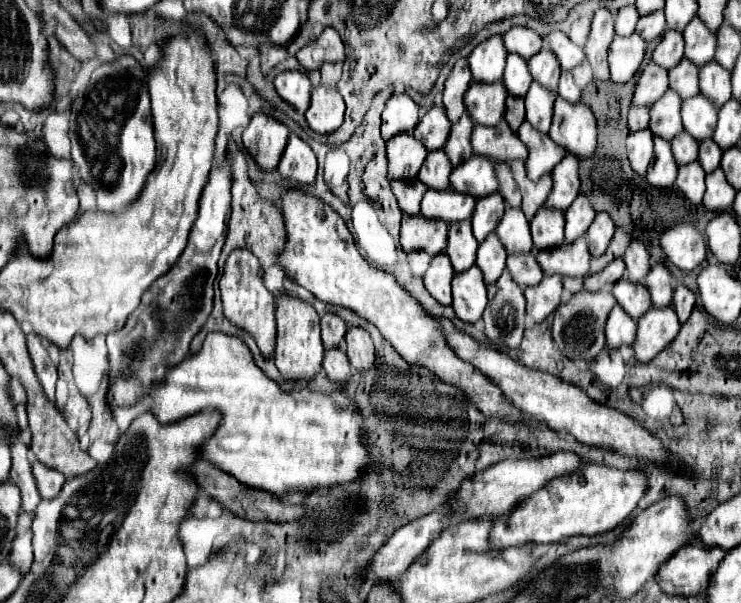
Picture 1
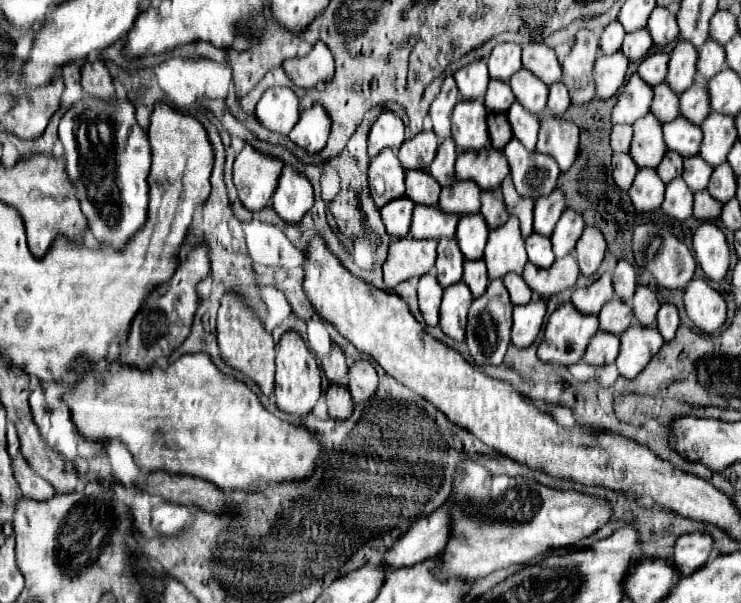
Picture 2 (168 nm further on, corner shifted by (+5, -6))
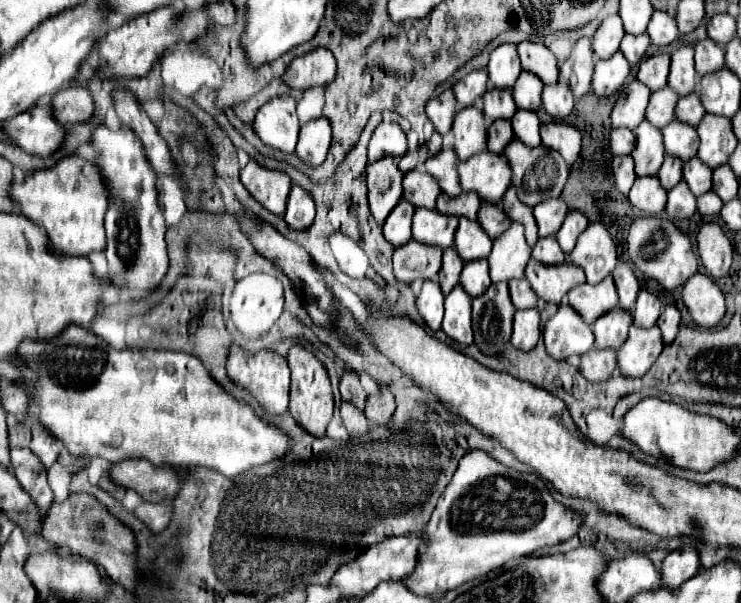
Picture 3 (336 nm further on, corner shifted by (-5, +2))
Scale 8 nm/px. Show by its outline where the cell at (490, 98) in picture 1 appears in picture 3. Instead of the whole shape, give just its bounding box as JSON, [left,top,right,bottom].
[453,106,487,160]

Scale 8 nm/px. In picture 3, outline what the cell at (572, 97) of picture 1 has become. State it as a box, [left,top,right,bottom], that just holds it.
[543,82,573,120]

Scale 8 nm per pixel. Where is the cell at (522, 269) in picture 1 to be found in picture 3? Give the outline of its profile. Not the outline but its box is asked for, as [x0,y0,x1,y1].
[509,278,537,310]

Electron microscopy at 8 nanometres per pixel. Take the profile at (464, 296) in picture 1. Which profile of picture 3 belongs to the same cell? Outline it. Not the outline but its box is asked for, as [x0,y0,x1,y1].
[443,284,473,344]

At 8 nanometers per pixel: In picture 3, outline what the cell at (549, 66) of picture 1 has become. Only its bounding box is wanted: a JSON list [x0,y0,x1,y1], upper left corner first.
[513,70,543,110]

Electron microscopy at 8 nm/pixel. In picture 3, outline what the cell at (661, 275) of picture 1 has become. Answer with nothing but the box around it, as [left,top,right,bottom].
[633,288,665,328]

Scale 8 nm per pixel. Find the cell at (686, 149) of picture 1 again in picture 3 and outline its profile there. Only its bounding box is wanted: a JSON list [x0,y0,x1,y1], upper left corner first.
[657,156,683,190]

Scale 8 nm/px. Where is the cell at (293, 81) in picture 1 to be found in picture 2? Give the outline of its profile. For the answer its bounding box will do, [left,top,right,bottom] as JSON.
[255,88,299,136]

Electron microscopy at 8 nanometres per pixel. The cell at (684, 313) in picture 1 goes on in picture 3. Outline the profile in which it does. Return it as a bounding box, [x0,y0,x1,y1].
[657,304,681,344]

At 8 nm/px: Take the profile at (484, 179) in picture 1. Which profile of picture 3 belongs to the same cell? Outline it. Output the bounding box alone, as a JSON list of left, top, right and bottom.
[437,192,481,220]

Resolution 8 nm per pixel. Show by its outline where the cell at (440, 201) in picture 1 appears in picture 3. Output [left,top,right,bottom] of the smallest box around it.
[413,208,459,248]

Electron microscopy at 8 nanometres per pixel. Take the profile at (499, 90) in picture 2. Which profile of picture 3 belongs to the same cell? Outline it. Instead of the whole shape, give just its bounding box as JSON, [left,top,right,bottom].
[483,88,515,120]

